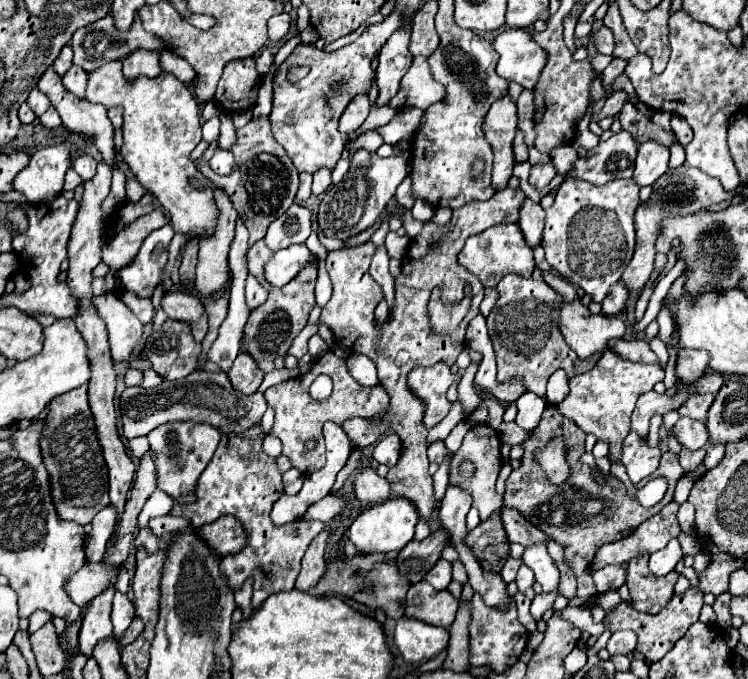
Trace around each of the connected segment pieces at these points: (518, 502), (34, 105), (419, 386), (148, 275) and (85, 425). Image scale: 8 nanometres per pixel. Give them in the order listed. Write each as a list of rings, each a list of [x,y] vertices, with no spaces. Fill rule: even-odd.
[[[554,405],[544,409],[542,421],[536,427],[536,431],[530,433],[530,437],[532,439],[528,439],[524,443],[522,465],[516,471],[512,471],[508,481],[506,481],[504,505],[508,505],[508,509],[518,509],[520,513],[524,513],[524,517],[528,517],[528,521],[532,521],[532,525],[536,525],[540,531],[548,533],[550,537],[554,537],[556,543],[572,541],[572,569],[578,577],[578,593],[574,599],[570,599],[568,605],[580,607],[586,603],[586,599],[596,595],[596,587],[592,575],[588,571],[590,571],[594,553],[600,549],[600,539],[624,539],[624,537],[628,537],[628,533],[634,533],[644,519],[648,519],[650,515],[656,515],[664,505],[668,505],[674,499],[676,484],[678,479],[684,475],[684,471],[678,463],[678,457],[672,451],[666,451],[662,455],[660,467],[654,471],[652,477],[666,477],[668,479],[668,493],[666,493],[662,503],[654,505],[652,509],[646,509],[634,497],[628,495],[622,481],[606,475],[606,483],[600,485],[600,483],[596,483],[596,479],[592,475],[592,467],[580,465],[579,459],[585,452],[586,433],[578,425],[574,425],[574,421],[562,417]],[[554,435],[564,437],[568,465],[570,465],[568,481],[562,485],[554,485],[536,461],[538,443],[542,439],[550,441]]]
[[[32,89],[30,91],[30,95],[28,95],[28,101],[26,101],[28,105],[30,105],[30,109],[40,117],[48,107],[50,107],[50,101],[48,101],[48,97],[44,95],[44,93],[40,93],[40,89]]]
[[[436,363],[432,367],[416,367],[410,371],[408,387],[416,397],[426,403],[424,425],[428,429],[438,425],[448,415],[452,403],[446,399],[446,391],[456,381],[458,375],[452,375],[446,363]]]
[[[164,225],[144,239],[136,259],[120,269],[120,287],[124,291],[132,291],[138,297],[152,297],[154,287],[160,283],[160,271],[168,261],[168,245],[172,237],[172,225]]]
[[[84,384],[78,389],[72,389],[64,393],[62,397],[54,397],[50,403],[50,413],[46,417],[46,427],[40,439],[42,445],[42,457],[44,465],[50,473],[50,483],[52,483],[52,497],[56,503],[56,511],[60,519],[66,521],[76,521],[80,525],[88,525],[98,511],[102,511],[108,505],[108,467],[104,465],[104,457],[100,451],[100,445],[94,435],[94,421],[88,405],[88,385]]]

